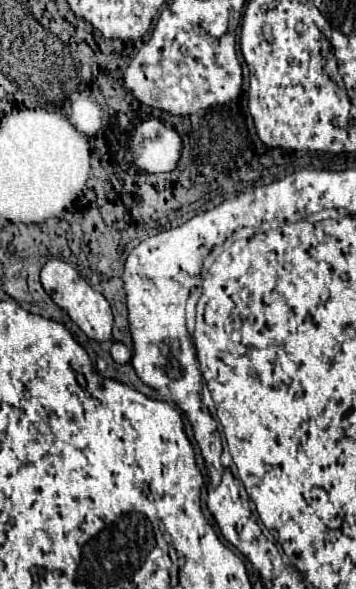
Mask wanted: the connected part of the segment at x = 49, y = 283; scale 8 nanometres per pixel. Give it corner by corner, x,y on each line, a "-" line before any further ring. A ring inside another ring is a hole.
51,259
43,265
41,269
41,285
45,289
45,293
63,309
69,313
71,321
77,323
81,327
81,331
95,341
107,341
111,339
111,329
113,329
113,313
111,313
111,305
105,299
103,293
91,289
87,285
87,281
65,261
61,259

